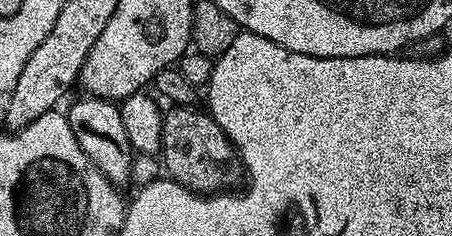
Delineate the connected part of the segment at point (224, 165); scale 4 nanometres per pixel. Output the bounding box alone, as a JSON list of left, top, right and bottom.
[160,105,244,195]

